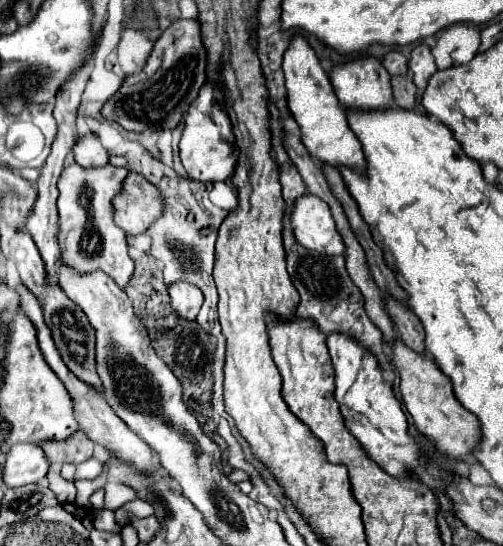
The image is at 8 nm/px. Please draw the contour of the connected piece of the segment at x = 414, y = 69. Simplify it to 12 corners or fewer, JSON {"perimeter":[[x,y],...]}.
{"perimeter":[[418,43],[408,67],[419,89],[438,71],[430,47]]}

